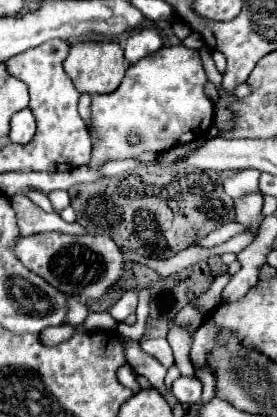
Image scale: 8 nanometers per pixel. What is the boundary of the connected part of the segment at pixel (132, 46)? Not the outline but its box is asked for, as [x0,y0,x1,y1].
[124,26,162,62]

